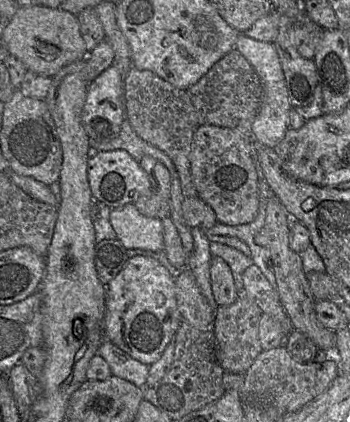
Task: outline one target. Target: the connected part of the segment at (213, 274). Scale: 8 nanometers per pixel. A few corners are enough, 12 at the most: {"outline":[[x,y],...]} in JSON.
{"outline":[[211,262],[210,282],[217,306],[240,298],[230,266]]}

